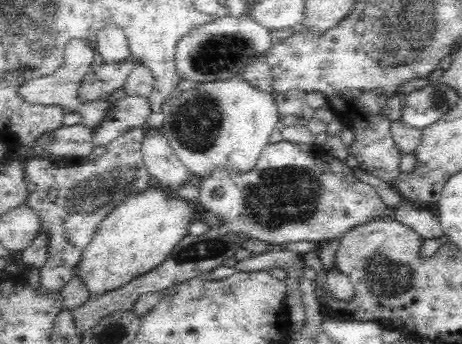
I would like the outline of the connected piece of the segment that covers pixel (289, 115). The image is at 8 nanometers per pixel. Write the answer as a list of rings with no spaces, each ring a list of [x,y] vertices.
[[[290,89],[275,93],[279,119],[288,125],[307,126],[313,117],[314,108],[307,102],[307,93],[302,89]]]

